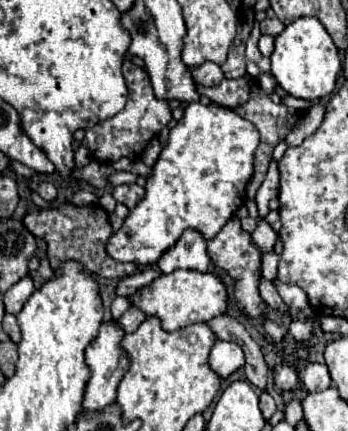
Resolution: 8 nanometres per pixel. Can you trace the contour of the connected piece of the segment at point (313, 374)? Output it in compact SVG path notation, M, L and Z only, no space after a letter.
M308 362L302 374L302 384L308 392L316 392L316 390L324 390L328 386L332 386L328 368L324 362Z

